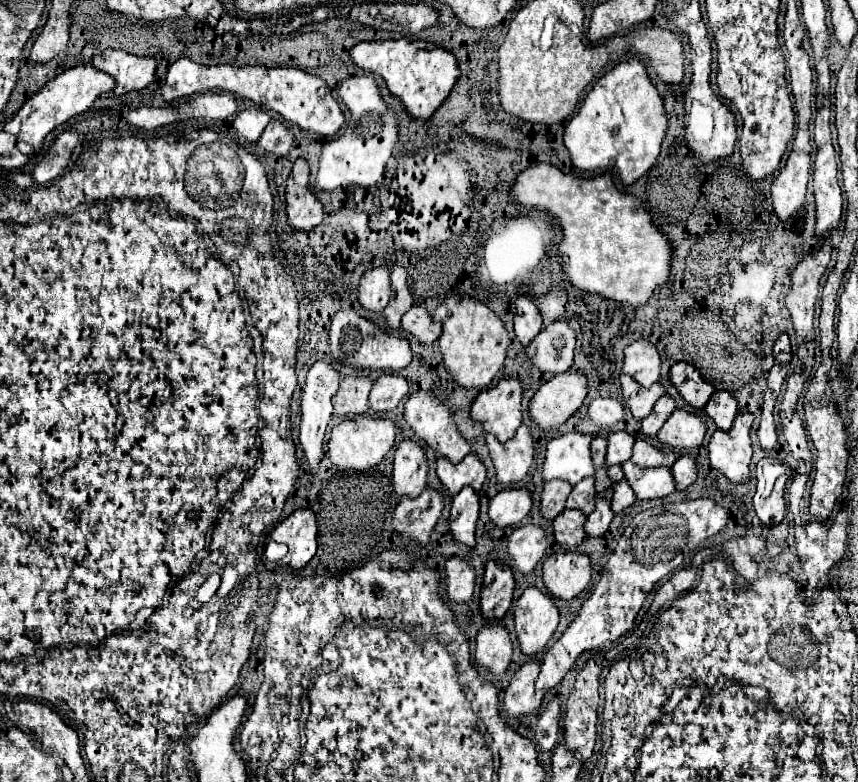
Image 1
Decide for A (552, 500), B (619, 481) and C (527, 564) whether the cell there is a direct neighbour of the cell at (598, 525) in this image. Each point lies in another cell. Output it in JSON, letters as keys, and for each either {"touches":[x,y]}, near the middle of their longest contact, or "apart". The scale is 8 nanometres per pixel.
{"A":"apart","B":{"touches":[610,501]},"C":"apart"}

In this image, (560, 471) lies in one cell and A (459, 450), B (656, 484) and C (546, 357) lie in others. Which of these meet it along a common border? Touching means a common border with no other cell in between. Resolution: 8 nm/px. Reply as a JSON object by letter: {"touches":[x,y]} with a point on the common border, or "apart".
{"A":"apart","B":"apart","C":"apart"}

